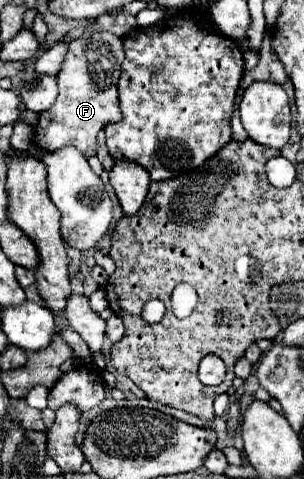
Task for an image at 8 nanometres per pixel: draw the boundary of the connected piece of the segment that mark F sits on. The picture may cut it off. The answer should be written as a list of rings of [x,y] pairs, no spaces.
[[[85,30],[83,36],[69,42],[63,68],[59,70],[59,96],[51,110],[39,116],[33,140],[49,152],[63,146],[75,146],[85,158],[97,154],[97,132],[111,122],[121,120],[117,104],[117,80],[123,62],[123,38],[111,32]]]

